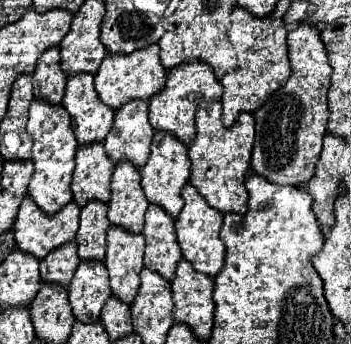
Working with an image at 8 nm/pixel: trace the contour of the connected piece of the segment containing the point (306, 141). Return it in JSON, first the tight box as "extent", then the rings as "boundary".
{"extent":[251,23,331,187],"boundary":[[[299,23],[287,35],[287,45],[291,77],[279,91],[269,97],[269,101],[261,109],[253,113],[257,135],[251,169],[253,173],[265,177],[269,183],[301,187],[315,173],[315,165],[321,155],[321,143],[327,133],[327,89],[331,67],[327,63],[327,51],[321,43],[317,27]]]}

